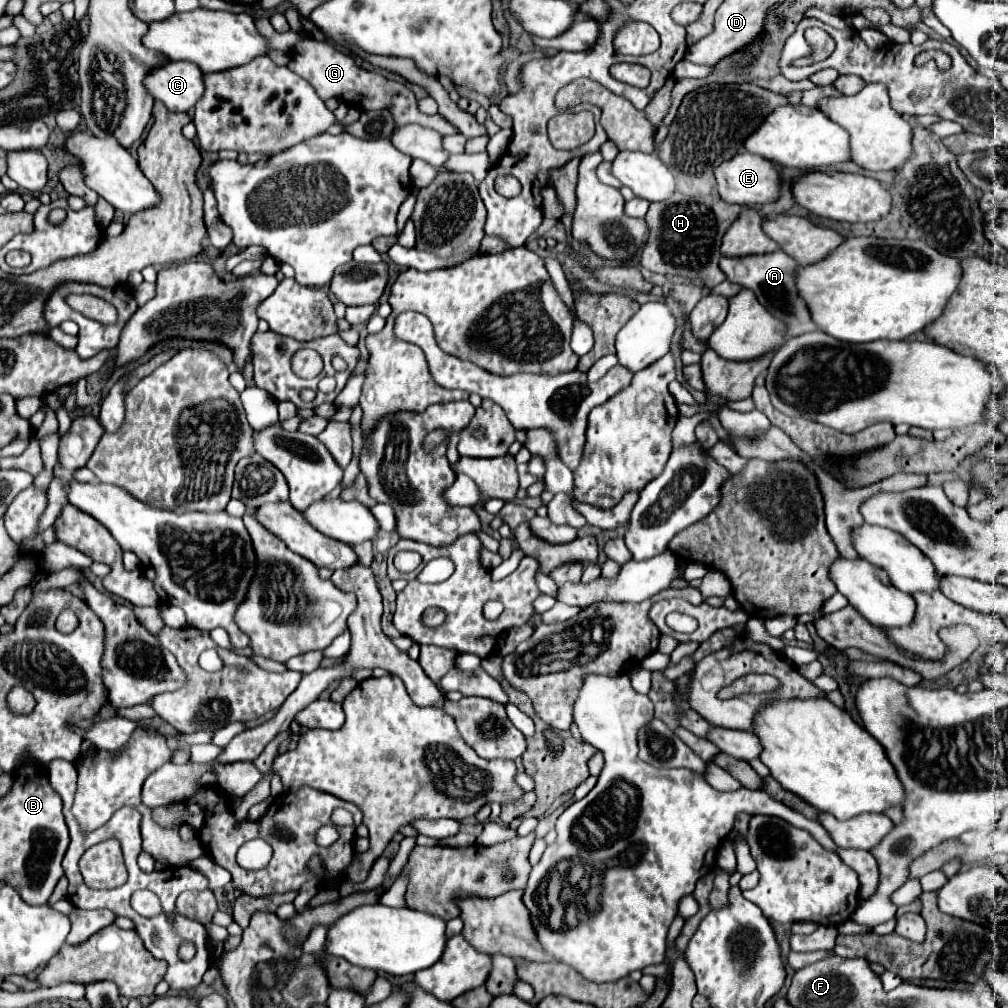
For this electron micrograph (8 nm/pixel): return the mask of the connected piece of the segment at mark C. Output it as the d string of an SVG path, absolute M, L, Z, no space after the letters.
M170 61L152 71L144 85L168 111L190 111L204 95L204 73L188 61Z

